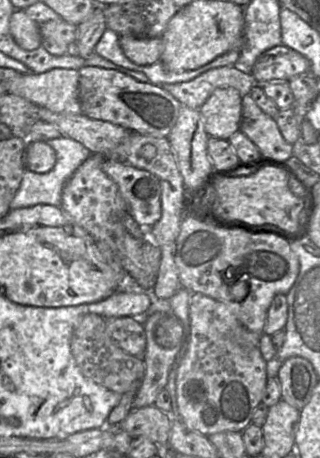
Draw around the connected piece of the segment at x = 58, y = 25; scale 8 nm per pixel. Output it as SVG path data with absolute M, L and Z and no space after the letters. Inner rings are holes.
M61 17L39 25L41 46L50 54L62 56L72 49L76 42L77 26Z

